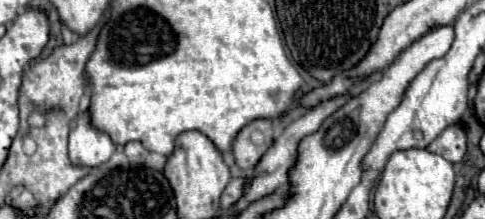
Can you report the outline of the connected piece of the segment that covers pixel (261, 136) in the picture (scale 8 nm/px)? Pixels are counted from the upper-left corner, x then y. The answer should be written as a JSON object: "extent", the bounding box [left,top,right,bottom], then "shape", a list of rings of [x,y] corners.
{"extent":[231,118,273,172],"shape":[[[259,118],[239,130],[239,134],[233,140],[231,152],[235,156],[237,166],[251,172],[271,144],[273,144],[273,124],[271,120]]]}

